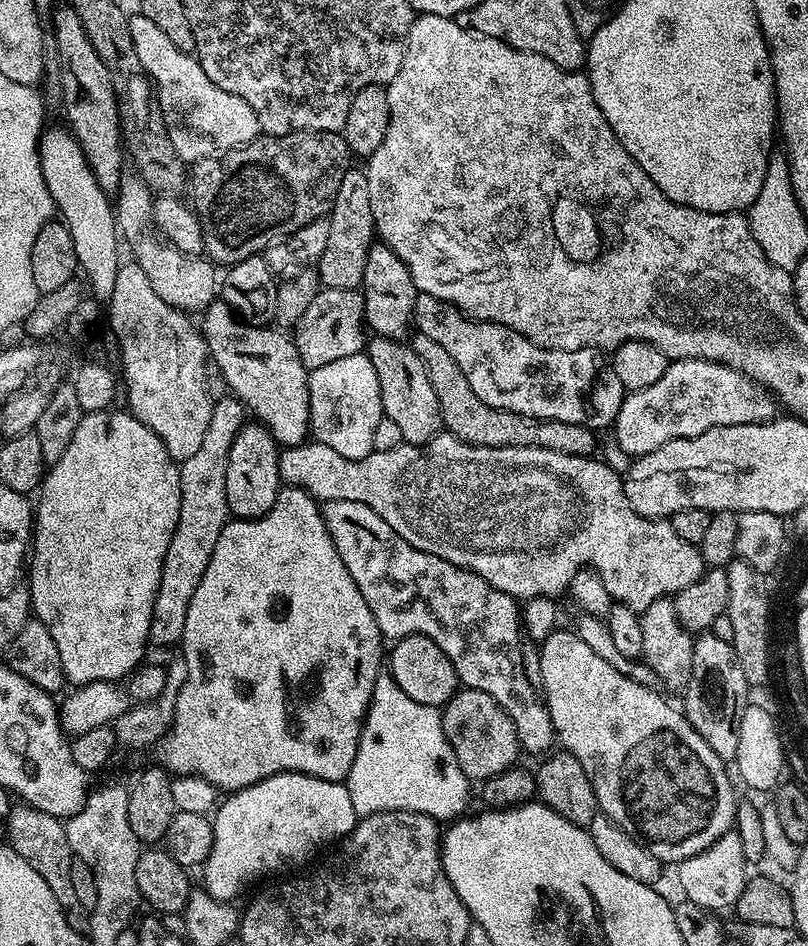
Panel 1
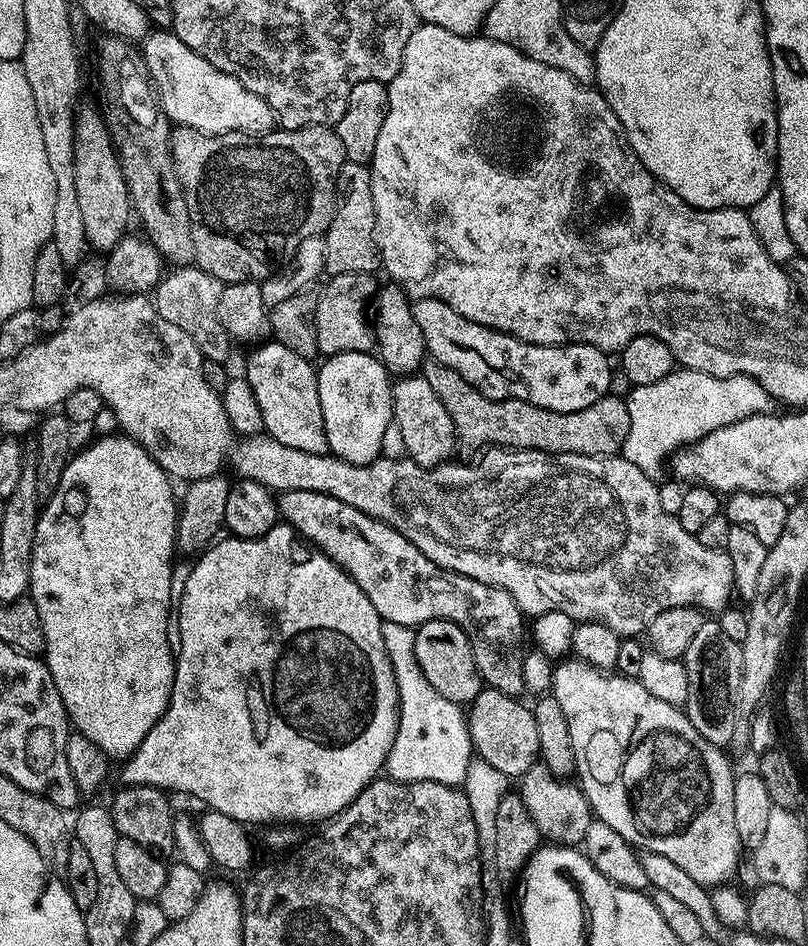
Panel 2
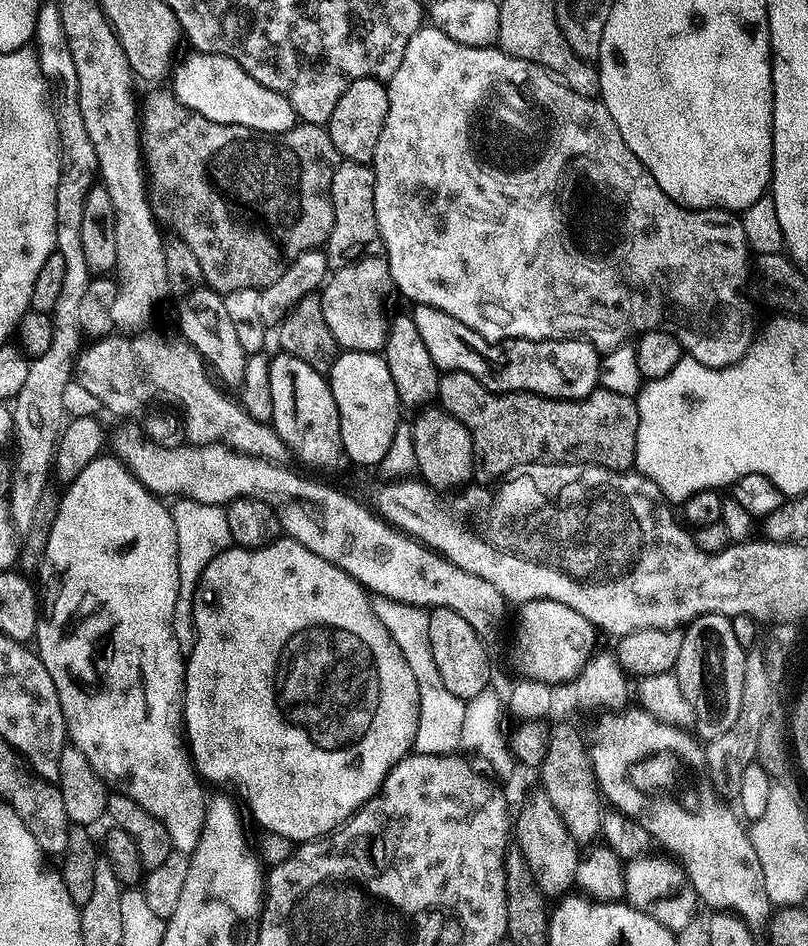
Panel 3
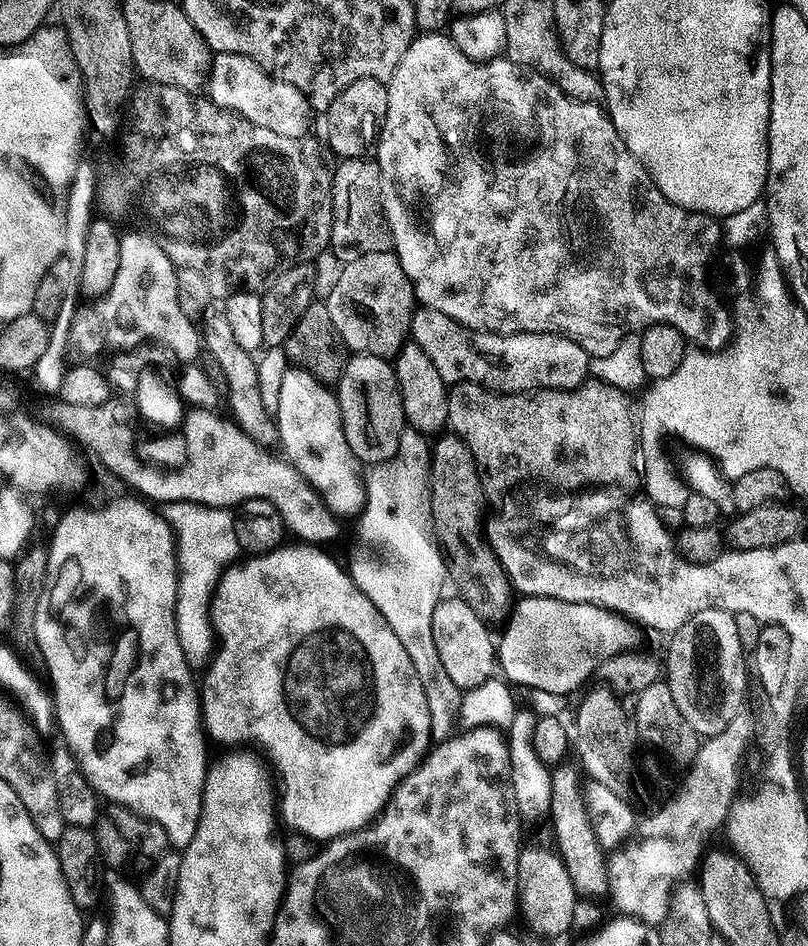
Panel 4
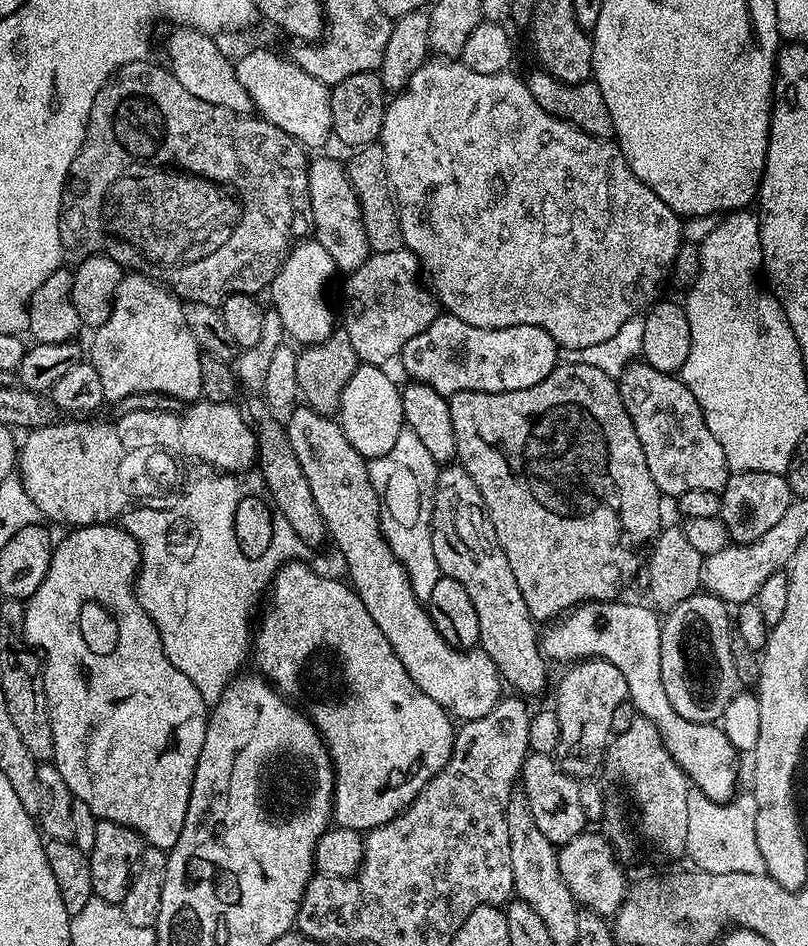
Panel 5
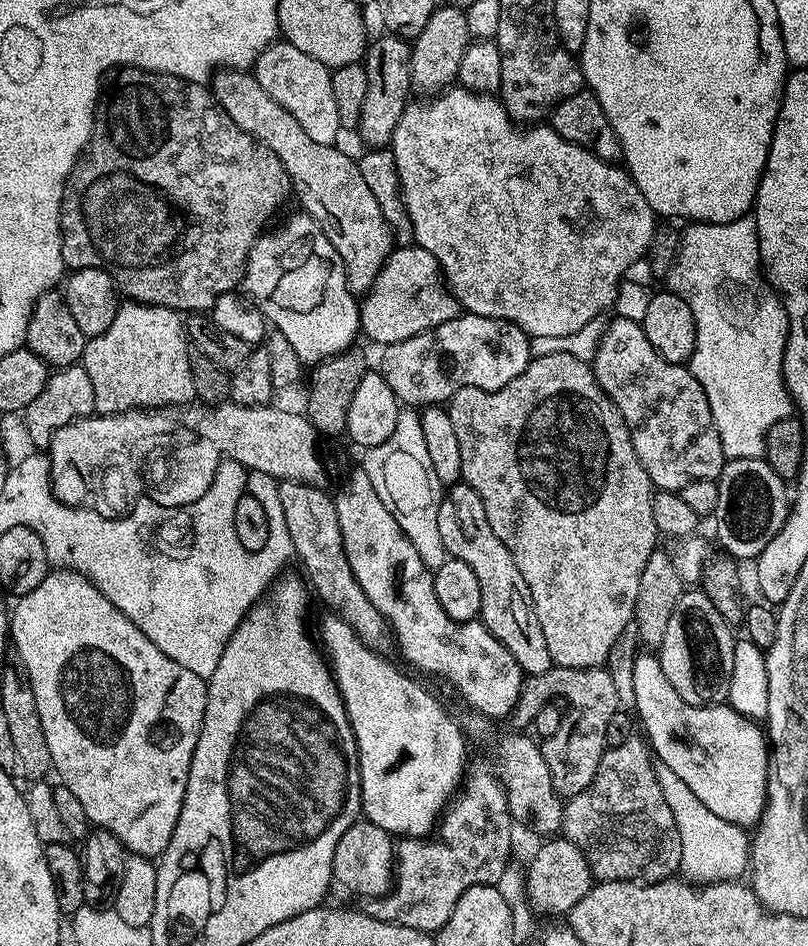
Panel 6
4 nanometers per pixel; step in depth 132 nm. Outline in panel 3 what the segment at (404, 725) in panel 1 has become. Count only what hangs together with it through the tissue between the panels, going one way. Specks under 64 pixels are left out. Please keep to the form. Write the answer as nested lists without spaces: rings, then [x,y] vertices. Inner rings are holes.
[[[380,602],[375,605],[376,617],[386,626],[386,630],[394,638],[406,666],[410,666],[410,674],[414,674],[414,682],[418,684],[418,730],[416,731],[415,751],[421,756],[446,756],[455,753],[461,747],[462,722],[466,715],[465,701],[460,700],[446,686],[442,686],[442,676],[434,666],[434,654],[430,650],[428,634],[428,612],[423,608],[413,608],[411,605]]]

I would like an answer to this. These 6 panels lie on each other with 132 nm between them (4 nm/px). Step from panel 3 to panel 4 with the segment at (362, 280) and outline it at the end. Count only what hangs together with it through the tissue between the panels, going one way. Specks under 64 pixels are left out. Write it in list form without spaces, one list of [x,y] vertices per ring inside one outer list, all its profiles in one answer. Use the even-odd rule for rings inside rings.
[[[395,251],[362,254],[354,262],[344,264],[337,274],[326,303],[330,318],[349,353],[362,356],[394,358],[412,331],[412,313],[418,307],[412,292],[412,280],[402,270]]]

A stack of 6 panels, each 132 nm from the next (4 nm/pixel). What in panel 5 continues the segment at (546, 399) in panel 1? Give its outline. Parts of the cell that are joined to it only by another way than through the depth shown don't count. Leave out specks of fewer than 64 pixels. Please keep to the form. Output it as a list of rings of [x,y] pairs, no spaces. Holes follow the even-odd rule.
[[[441,314],[422,334],[414,334],[402,346],[398,364],[415,383],[434,386],[438,394],[449,397],[462,390],[475,392],[509,392],[526,390],[556,369],[558,346],[546,330],[538,326],[479,328],[462,322],[462,318]]]

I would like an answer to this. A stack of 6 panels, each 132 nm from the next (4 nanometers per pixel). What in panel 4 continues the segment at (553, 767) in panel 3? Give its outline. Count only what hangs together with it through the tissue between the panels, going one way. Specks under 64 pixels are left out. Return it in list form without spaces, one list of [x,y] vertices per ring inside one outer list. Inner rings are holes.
[[[565,766],[551,771],[551,810],[549,812],[554,832],[554,848],[566,866],[571,885],[581,899],[599,899],[607,895],[607,872],[605,855],[593,834],[592,824],[586,814],[583,789],[579,773]]]

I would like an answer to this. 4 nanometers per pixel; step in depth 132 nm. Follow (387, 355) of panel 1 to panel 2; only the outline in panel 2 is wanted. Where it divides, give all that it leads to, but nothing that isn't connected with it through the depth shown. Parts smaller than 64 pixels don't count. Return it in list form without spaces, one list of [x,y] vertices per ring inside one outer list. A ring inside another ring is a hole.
[[[423,374],[401,376],[392,385],[392,422],[402,433],[407,459],[423,468],[437,468],[449,459],[452,447],[457,447],[456,431],[446,414],[446,406],[438,402],[438,394],[426,382]]]

